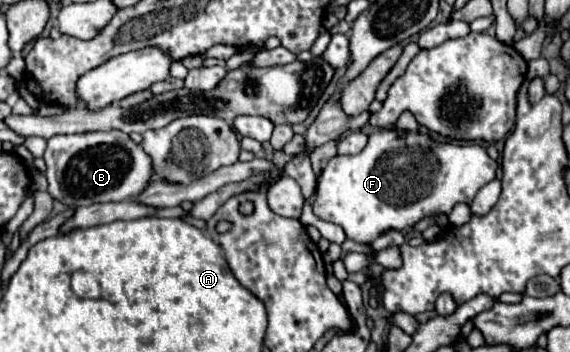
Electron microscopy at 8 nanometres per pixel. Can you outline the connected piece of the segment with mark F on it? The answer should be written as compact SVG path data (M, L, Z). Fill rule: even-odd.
M422 125L419 126L419 132L420 133L411 133L411 131L401 131L401 129L377 129L377 131L369 133L369 141L367 141L365 149L359 151L357 155L337 155L337 157L333 157L333 159L327 163L327 167L321 171L321 175L317 177L317 189L315 189L315 191L317 191L317 197L315 197L315 201L313 201L313 213L315 213L319 219L323 219L323 221L331 221L331 223L337 223L339 227L343 227L347 239L351 239L351 241L355 241L355 243L365 243L365 245L367 245L367 243L375 241L375 239L377 239L383 231L387 231L387 229L407 229L407 227L413 227L413 225L415 225L417 221L421 221L423 217L435 215L435 213L445 213L445 215L447 215L447 213L451 213L453 205L455 205L455 203L461 203L461 201L471 205L471 203L473 203L473 197L477 195L477 191L479 191L483 185L487 185L491 179L495 179L497 163L495 163L495 161L487 155L487 151L485 151L485 146L490 143L484 141L458 141L438 133L430 132Z

